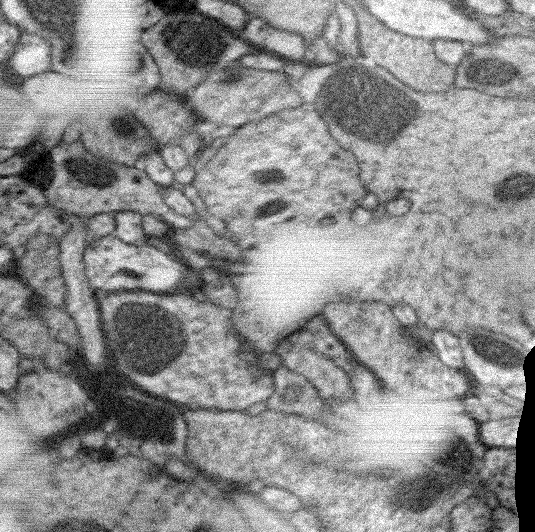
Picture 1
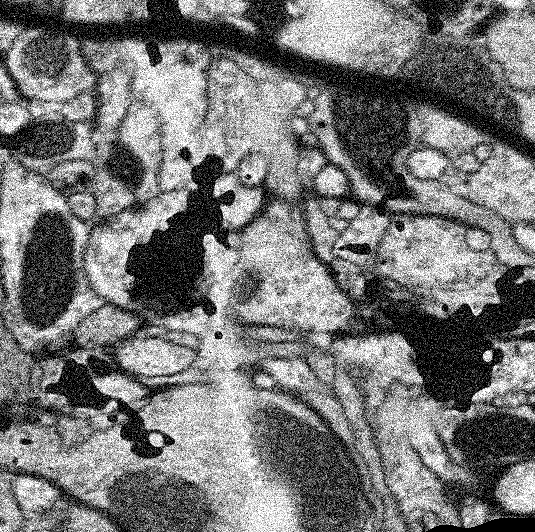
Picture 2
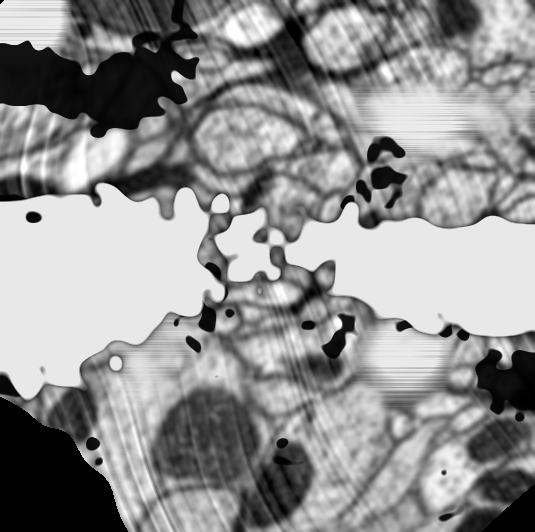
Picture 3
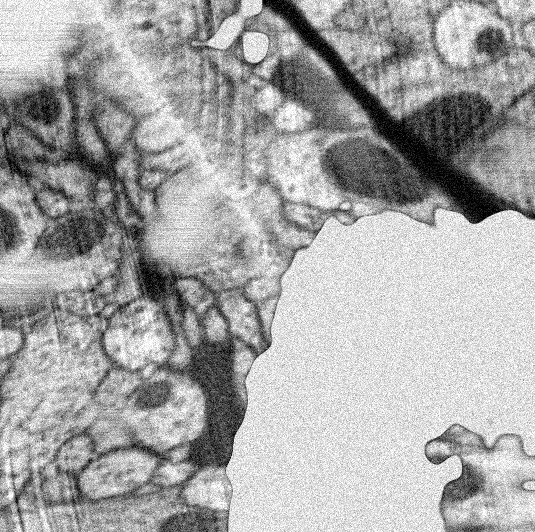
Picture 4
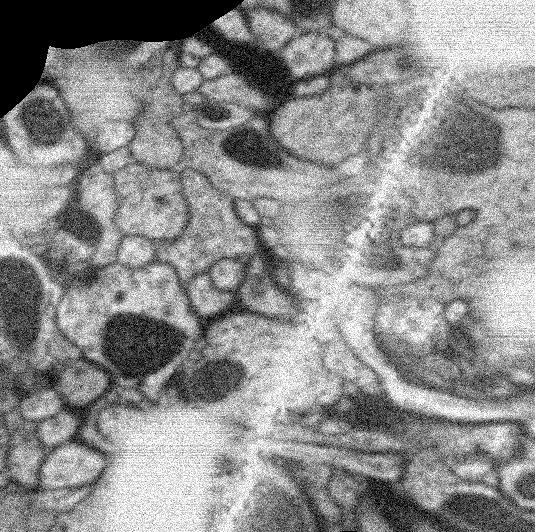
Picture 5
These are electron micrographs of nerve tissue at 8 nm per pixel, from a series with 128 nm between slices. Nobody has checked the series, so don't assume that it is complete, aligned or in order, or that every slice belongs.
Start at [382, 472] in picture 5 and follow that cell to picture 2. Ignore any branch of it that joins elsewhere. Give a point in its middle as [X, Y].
[294, 375]

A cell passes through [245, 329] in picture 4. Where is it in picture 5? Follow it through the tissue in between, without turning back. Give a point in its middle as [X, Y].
[210, 305]

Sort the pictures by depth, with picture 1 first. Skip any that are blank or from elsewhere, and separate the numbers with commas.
1, 5, 2, 3, 4

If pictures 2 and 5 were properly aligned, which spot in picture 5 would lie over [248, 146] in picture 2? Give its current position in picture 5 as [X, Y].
[226, 255]

